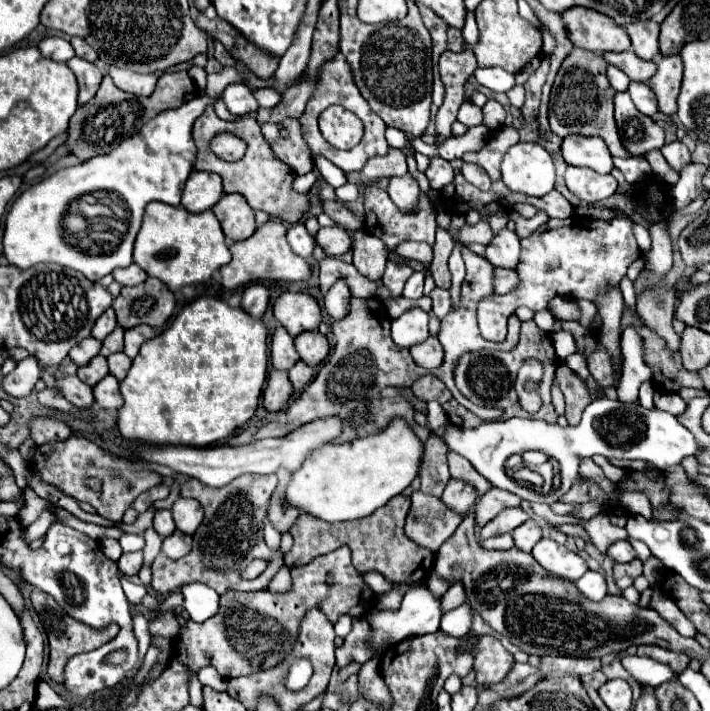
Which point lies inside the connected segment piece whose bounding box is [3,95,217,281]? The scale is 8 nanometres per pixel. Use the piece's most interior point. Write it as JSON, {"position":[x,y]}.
{"position":[153,166]}

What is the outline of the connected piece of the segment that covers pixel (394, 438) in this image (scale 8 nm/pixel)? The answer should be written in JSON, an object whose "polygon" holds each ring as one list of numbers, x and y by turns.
{"polygon":[[393,419,385,431,355,439,353,443,327,445,311,453,303,467,291,475,285,505,321,521,349,521,371,515,415,479,423,459,423,443,403,419]]}

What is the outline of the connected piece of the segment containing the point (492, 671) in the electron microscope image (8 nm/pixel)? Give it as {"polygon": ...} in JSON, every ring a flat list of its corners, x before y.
{"polygon":[[477,635,475,643,465,643,461,651,473,653,475,673,479,685,497,685,501,683,515,665,513,655,501,645,493,635]]}

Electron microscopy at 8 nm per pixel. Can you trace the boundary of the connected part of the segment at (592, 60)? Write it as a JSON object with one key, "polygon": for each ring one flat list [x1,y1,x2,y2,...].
{"polygon":[[575,47,569,57,563,61,553,89,551,89,551,101,549,101,549,123,551,131,559,137,567,135,589,135,589,137,601,137,613,157,633,157,623,149,621,137,617,133,617,125,613,119,613,95,615,89,609,85,605,75,607,63,601,55,593,51,585,51]]}

